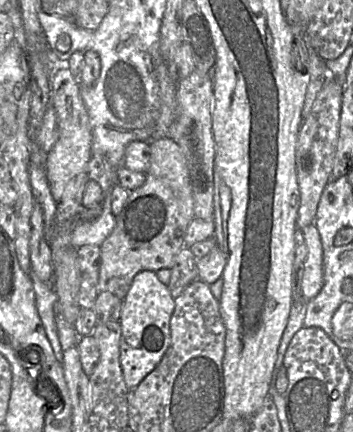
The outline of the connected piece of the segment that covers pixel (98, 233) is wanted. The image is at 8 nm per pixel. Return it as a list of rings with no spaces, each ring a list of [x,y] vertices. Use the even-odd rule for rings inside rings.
[[[108,191],[102,202],[101,213],[97,218],[76,222],[71,236],[71,244],[75,248],[83,245],[100,246],[110,235],[115,224],[116,219],[111,210],[111,194]]]

